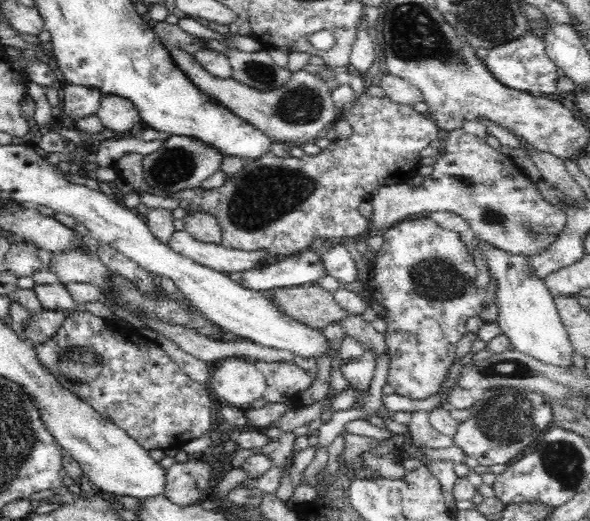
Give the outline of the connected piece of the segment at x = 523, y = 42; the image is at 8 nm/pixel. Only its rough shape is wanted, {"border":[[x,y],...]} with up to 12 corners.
{"border":[[522,34],[485,64],[510,88],[558,92],[561,70],[544,42]]}

